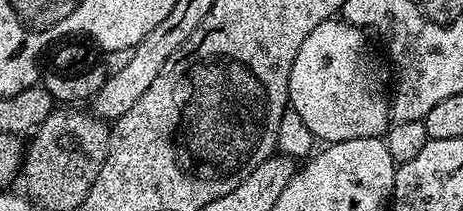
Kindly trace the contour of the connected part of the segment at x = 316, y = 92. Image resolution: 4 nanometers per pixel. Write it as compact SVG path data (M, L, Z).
M331 19L320 23L304 39L300 51L296 51L296 63L290 72L289 108L304 119L305 126L314 138L322 143L382 137L392 124L388 81L382 78L382 69L376 58L370 54L367 34L359 26L349 25L344 19Z

